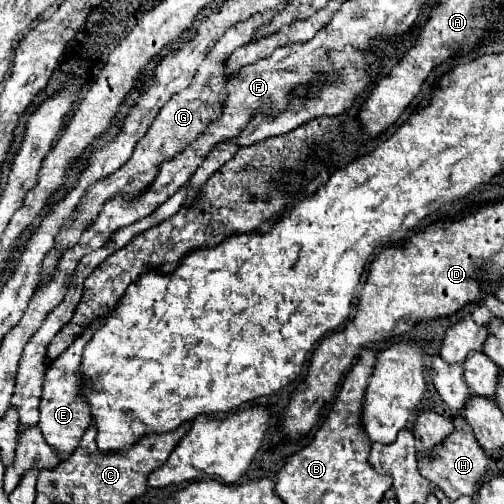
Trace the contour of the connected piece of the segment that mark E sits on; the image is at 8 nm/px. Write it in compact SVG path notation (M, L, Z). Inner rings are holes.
M100 317L98 321L88 325L86 331L82 335L78 335L66 351L62 351L62 355L50 365L50 369L46 373L42 401L40 401L38 427L42 429L46 443L60 453L60 459L66 459L78 447L80 437L84 435L86 427L90 425L90 405L86 405L86 401L82 401L84 391L86 391L86 389L82 389L82 385L86 385L86 381L82 381L82 377L78 377L78 365L82 363L82 353L84 353L86 341L90 341L90 337L94 335L94 329L100 329L104 323L106 323L106 317Z

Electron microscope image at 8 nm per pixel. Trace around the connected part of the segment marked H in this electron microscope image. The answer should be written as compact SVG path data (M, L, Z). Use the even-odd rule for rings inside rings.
M454 431L450 437L442 443L442 447L436 449L436 459L430 461L424 453L418 453L420 459L420 473L436 483L450 499L458 499L462 495L476 495L480 489L480 479L488 473L488 455L478 445L474 431Z

